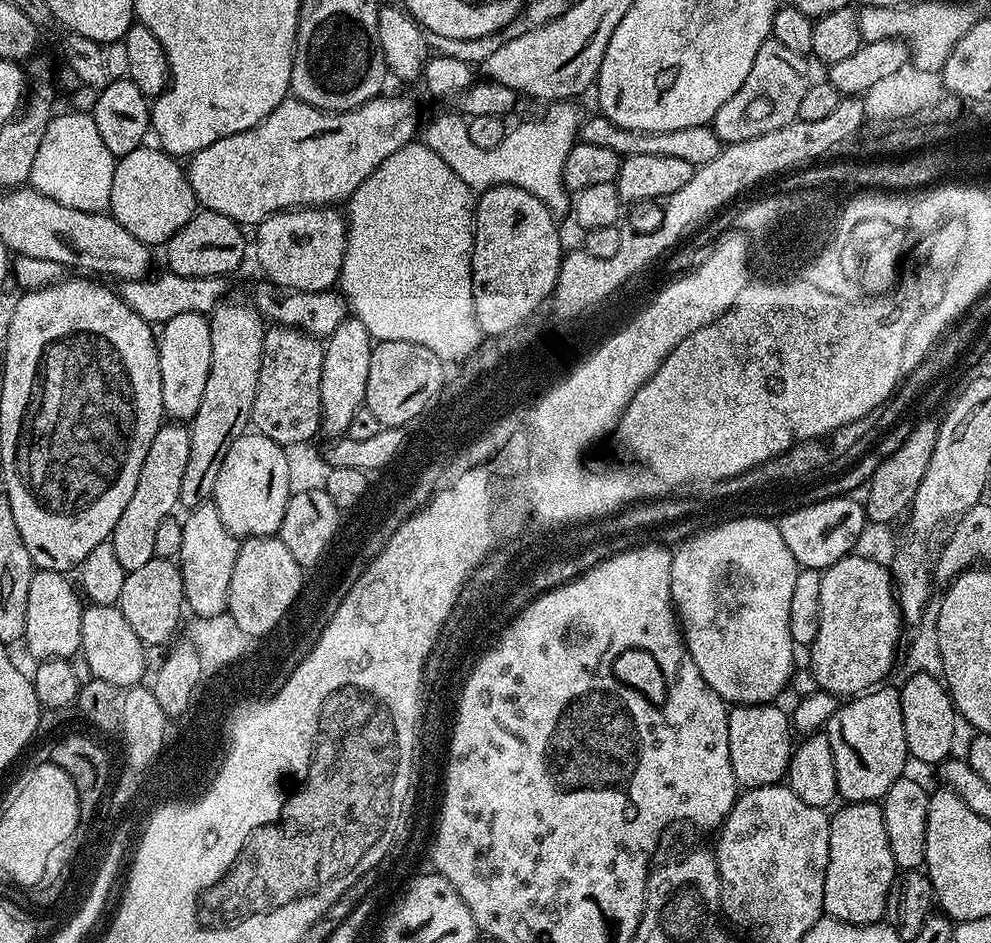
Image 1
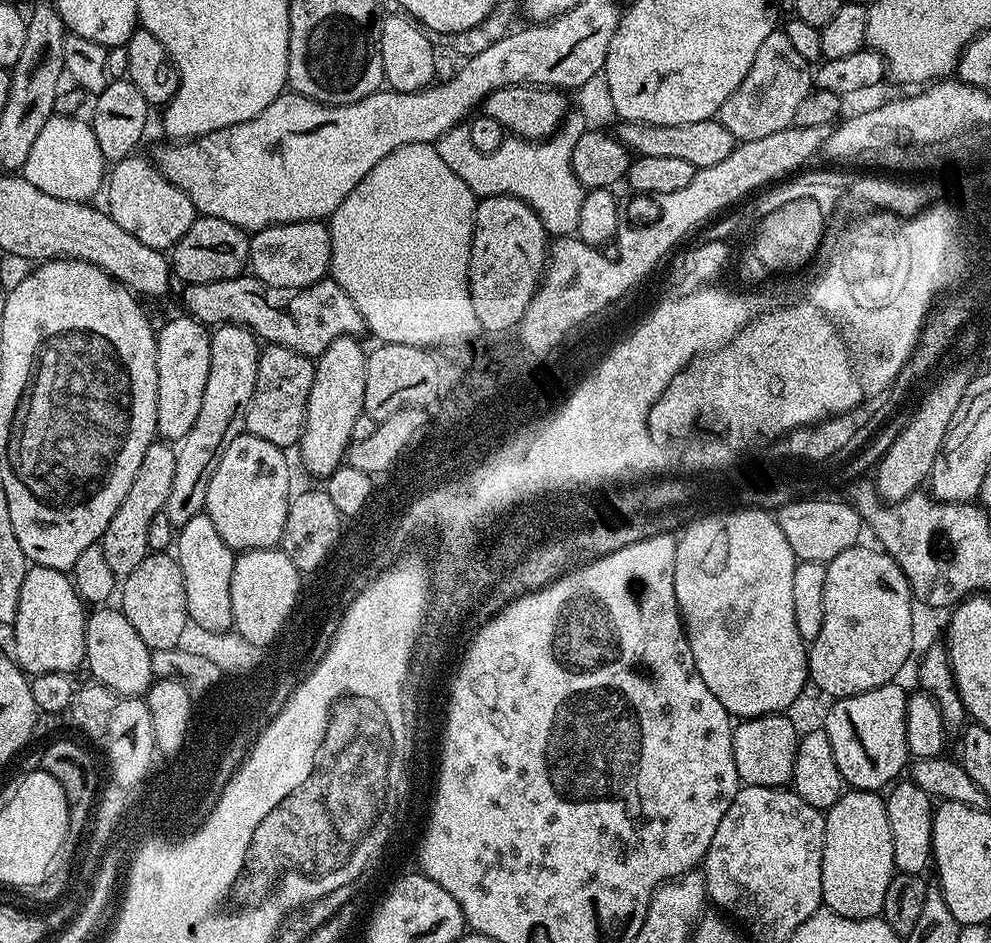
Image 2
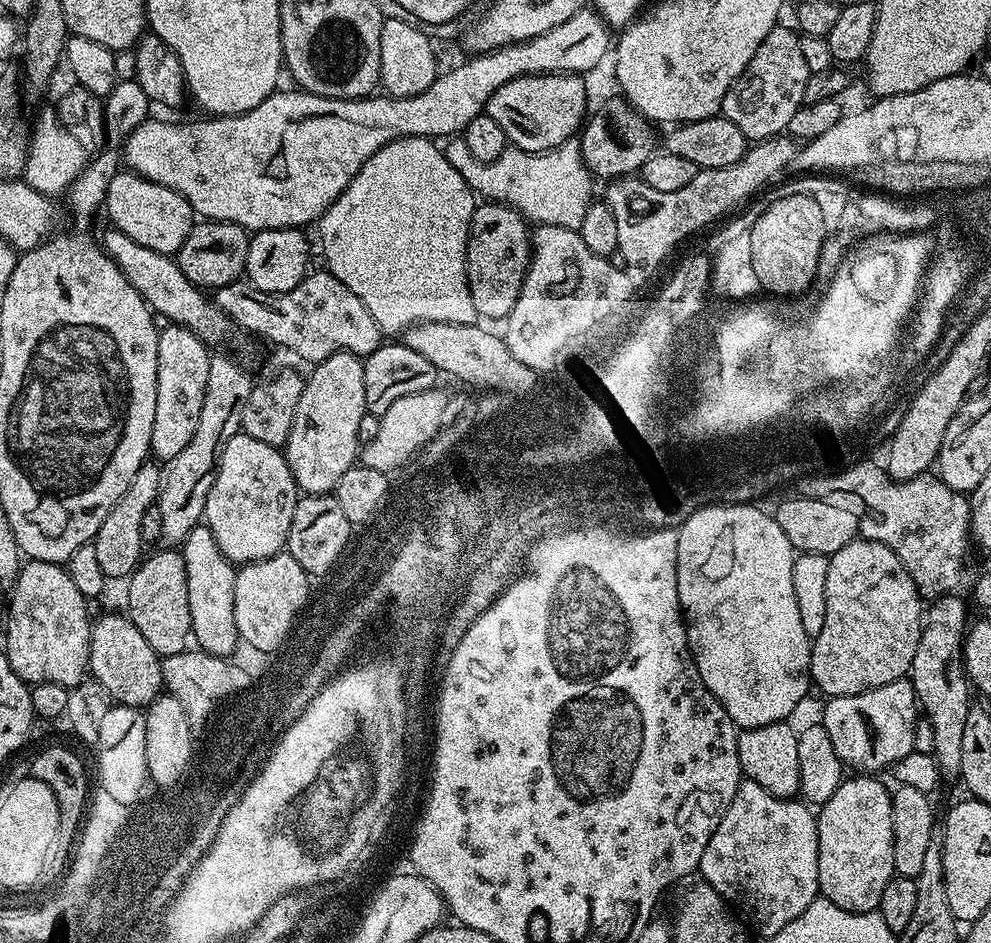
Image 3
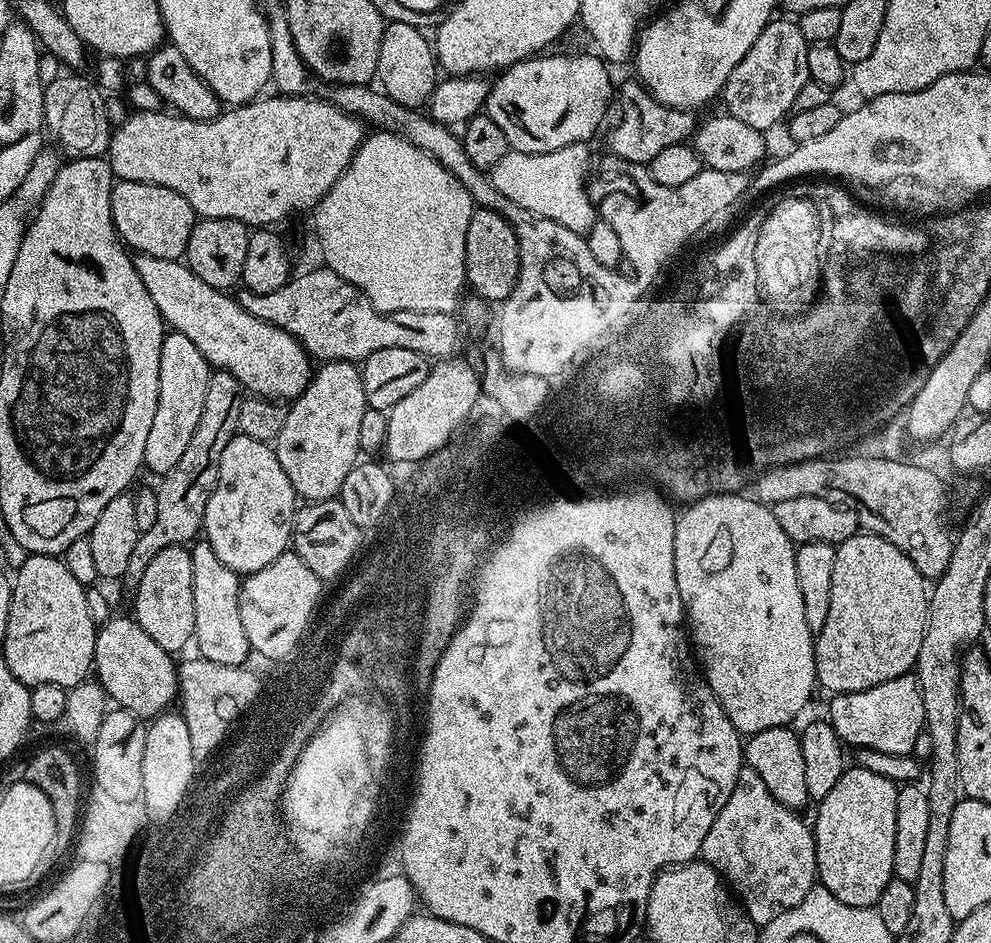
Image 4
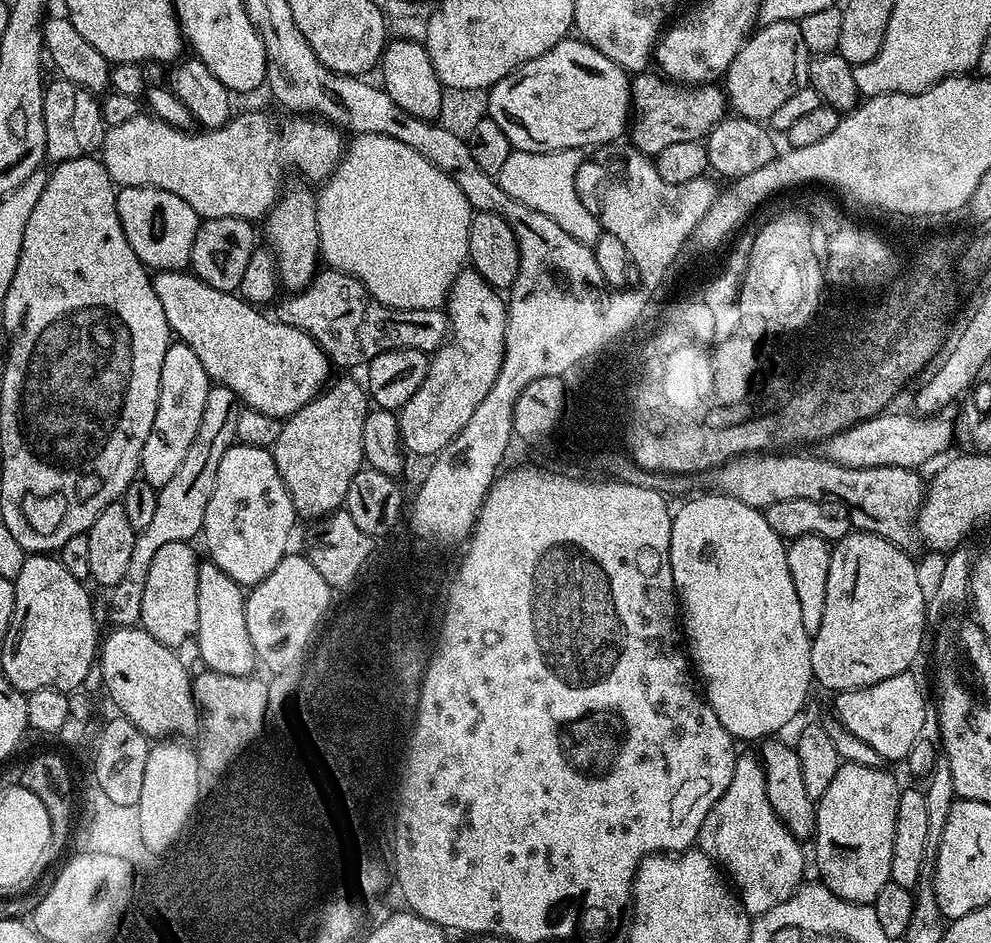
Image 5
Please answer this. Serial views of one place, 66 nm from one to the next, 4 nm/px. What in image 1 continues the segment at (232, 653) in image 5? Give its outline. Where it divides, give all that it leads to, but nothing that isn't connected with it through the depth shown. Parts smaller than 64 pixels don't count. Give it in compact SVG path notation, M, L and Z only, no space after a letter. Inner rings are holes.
M211 502L199 504L185 516L188 517L182 520L182 550L178 557L184 583L184 603L193 617L214 618L227 613L230 574L234 574L241 541L222 526L222 518Z

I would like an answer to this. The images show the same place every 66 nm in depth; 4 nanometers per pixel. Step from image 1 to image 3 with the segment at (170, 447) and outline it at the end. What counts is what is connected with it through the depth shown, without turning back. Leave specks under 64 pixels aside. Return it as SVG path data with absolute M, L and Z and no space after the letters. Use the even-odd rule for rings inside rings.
M145 462L134 474L130 486L126 486L126 494L114 502L110 514L106 514L106 522L98 526L98 534L92 541L94 551L98 553L98 562L102 565L102 572L109 580L123 581L136 571L146 552L146 545L142 538L142 517L146 510L150 510L159 501L162 483L162 468L159 463Z

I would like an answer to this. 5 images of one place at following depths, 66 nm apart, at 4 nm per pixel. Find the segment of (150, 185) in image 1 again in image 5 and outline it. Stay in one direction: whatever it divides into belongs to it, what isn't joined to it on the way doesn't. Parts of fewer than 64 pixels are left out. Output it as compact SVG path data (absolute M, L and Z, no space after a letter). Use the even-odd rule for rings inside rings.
M130 186L116 193L116 213L122 222L126 242L138 254L138 258L149 269L175 272L184 270L192 263L194 234L198 234L202 217L182 202L178 194L154 186Z

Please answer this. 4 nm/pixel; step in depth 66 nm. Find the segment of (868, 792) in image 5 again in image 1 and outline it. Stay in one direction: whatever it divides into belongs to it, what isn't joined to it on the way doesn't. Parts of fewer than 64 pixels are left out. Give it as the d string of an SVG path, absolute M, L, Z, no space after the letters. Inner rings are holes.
M871 800L861 804L848 802L840 807L828 821L830 858L826 866L824 911L847 924L881 923L885 919L886 894L898 871L894 854L890 854L890 838L886 838L883 807Z

